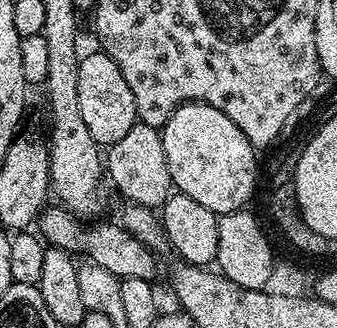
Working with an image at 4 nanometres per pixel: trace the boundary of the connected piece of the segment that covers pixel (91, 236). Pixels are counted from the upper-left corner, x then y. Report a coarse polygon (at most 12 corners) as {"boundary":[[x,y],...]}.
{"boundary":[[45,208],[38,233],[121,279],[155,282],[157,254],[123,224]]}

